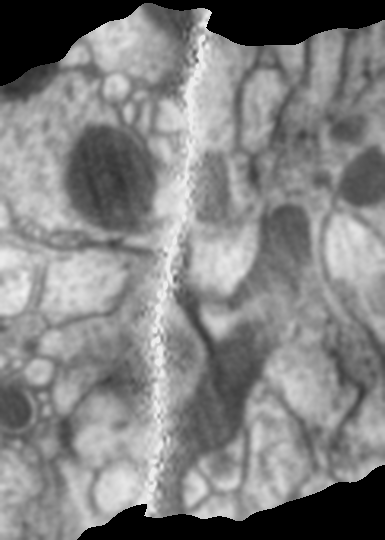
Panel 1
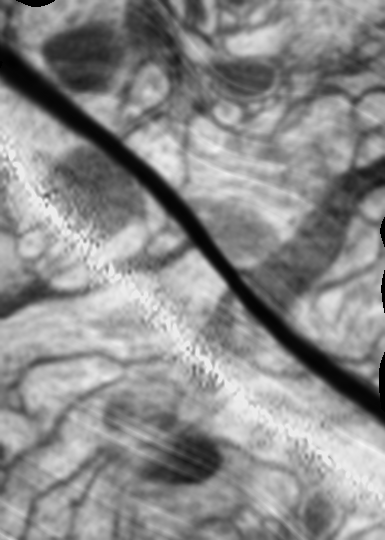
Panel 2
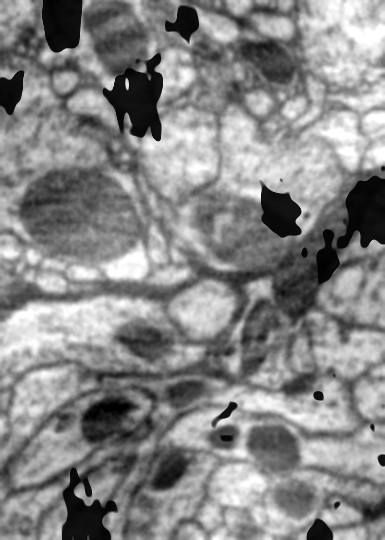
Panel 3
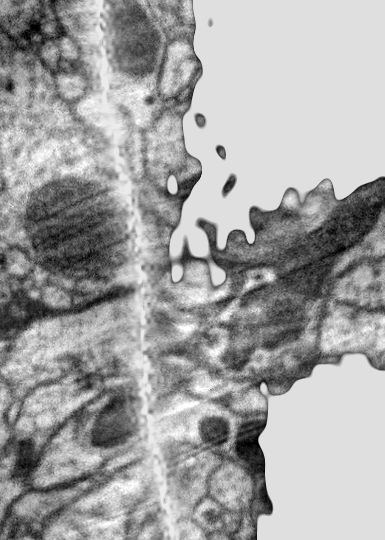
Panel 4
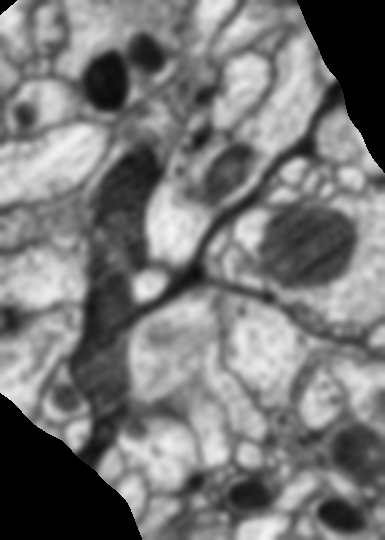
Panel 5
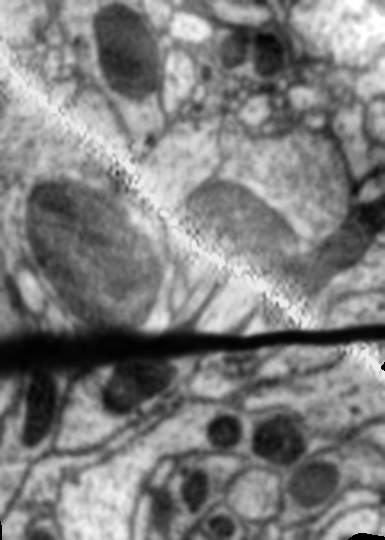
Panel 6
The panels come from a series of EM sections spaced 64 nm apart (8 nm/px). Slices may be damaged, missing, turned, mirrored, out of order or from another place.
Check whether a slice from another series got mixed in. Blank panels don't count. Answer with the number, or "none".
none

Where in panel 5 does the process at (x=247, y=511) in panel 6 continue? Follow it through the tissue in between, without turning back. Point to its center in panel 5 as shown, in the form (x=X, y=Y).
(x=36, y=104)

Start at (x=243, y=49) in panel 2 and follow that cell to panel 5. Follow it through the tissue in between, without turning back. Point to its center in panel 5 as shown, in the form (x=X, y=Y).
(x=252, y=537)

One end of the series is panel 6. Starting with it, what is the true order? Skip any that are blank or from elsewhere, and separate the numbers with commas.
6, 4, 3, 2, 1, 5

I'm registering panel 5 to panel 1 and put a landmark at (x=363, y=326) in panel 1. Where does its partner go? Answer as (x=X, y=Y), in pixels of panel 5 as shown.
(x=24, y=204)

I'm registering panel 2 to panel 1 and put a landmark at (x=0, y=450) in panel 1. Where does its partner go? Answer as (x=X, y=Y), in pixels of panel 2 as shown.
(x=291, y=44)

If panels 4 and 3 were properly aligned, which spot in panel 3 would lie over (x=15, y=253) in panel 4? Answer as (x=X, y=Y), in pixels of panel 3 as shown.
(x=7, y=235)

